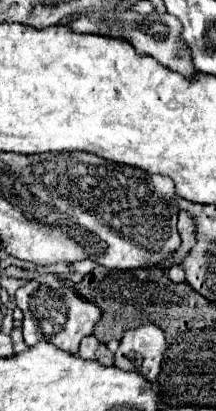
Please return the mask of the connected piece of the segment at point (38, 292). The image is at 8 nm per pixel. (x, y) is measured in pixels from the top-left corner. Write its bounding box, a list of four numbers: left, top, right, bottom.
[16,274,100,354]

